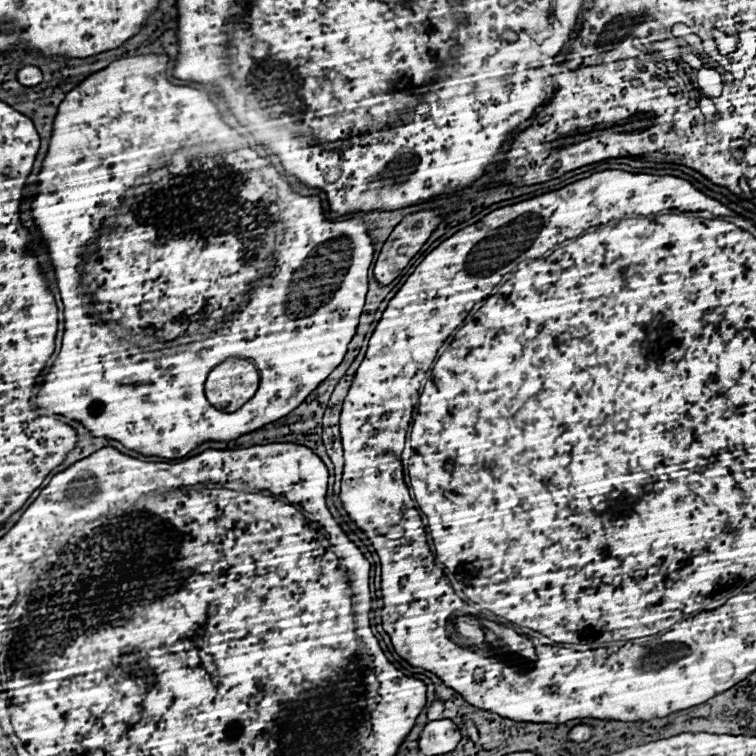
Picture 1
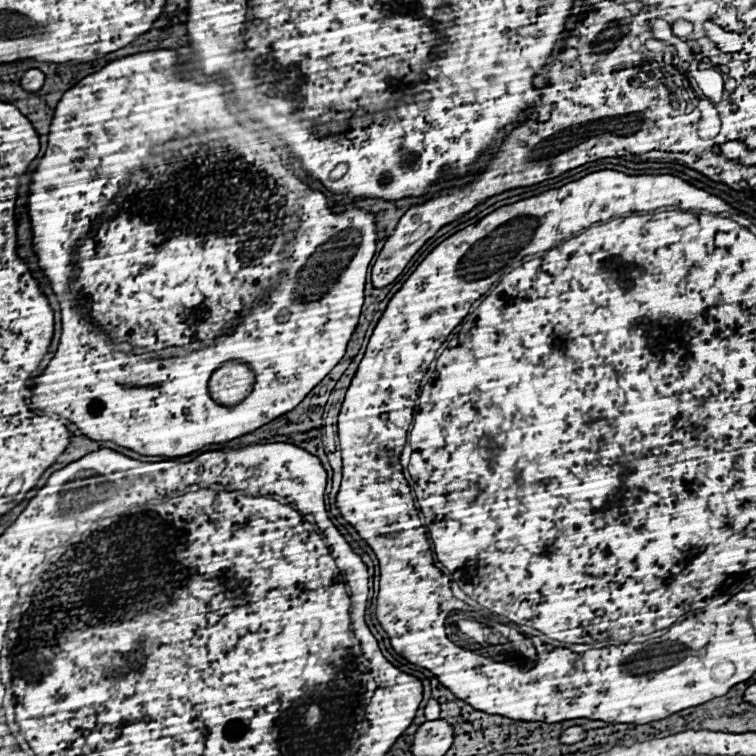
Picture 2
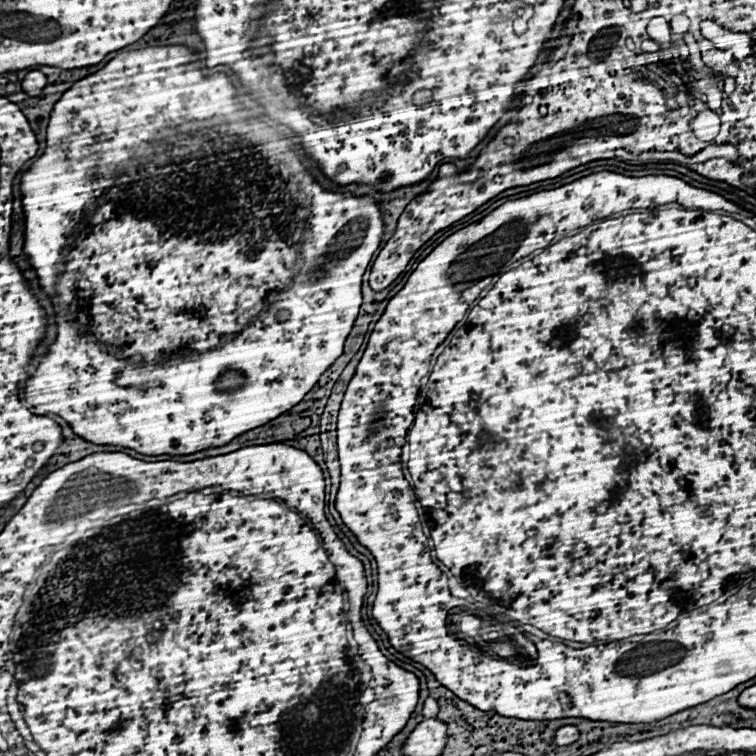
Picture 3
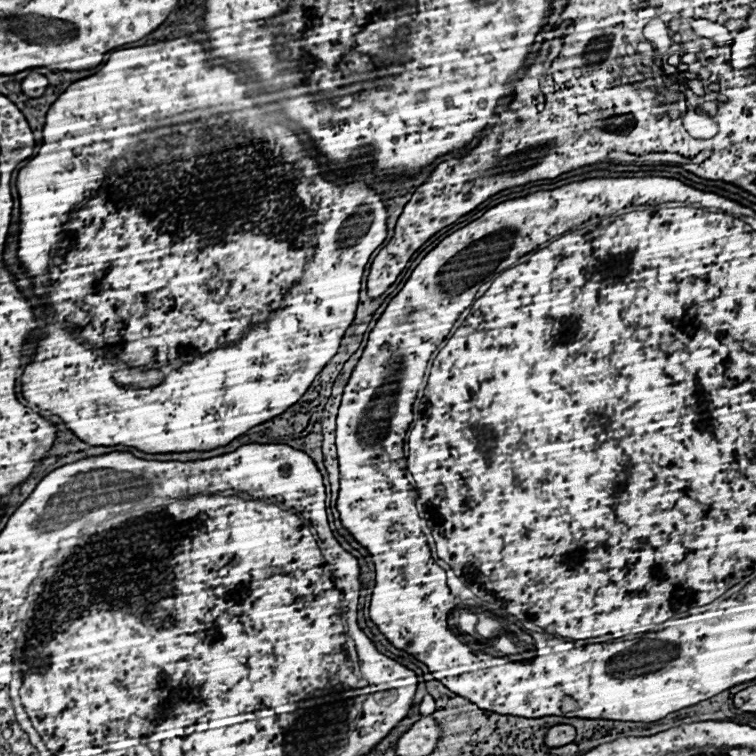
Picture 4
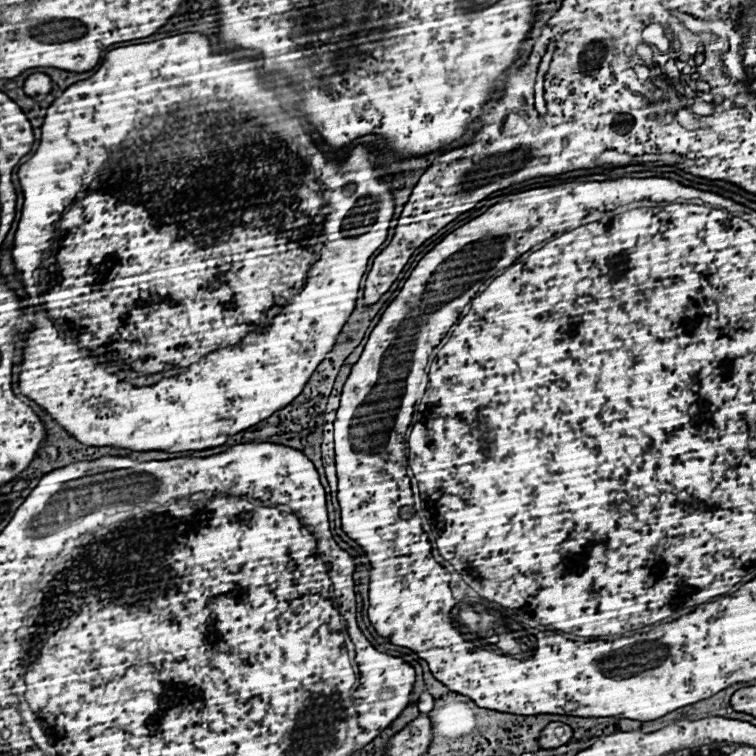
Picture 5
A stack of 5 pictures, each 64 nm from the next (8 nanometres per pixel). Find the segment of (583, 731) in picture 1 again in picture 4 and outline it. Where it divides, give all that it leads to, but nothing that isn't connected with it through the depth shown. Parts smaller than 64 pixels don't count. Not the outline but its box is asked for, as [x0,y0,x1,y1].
[546,724,576,746]

